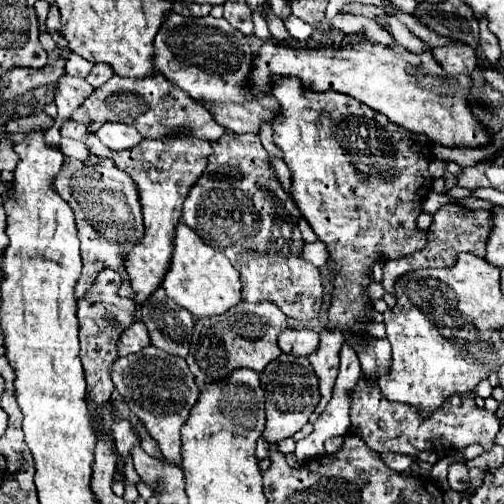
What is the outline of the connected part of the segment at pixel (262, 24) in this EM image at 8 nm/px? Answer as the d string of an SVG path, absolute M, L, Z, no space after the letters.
M254 14L254 36L256 38L262 38L262 40L268 40L270 38L268 24L266 24L266 20L260 14Z

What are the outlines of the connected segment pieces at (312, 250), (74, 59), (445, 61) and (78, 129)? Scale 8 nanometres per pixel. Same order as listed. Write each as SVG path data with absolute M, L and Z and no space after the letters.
M318 240L318 242L312 242L312 244L306 244L304 250L302 250L302 258L306 258L308 262L312 262L314 266L322 268L326 258L328 258L328 252L326 252L326 246Z
M70 54L68 56L68 64L66 64L66 72L72 74L72 76L80 76L80 78L86 78L90 74L94 64L90 64L88 60L80 58L78 54Z
M448 44L434 48L432 56L448 74L472 74L478 64L478 56L468 44Z
M66 120L60 128L62 136L68 136L68 138L74 138L74 140L84 140L84 134L86 134L86 128L74 120Z

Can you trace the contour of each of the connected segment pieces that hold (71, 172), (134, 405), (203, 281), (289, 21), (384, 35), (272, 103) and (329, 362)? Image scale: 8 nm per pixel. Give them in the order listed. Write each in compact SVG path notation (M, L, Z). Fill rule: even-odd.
M90 154L86 160L80 162L66 156L56 180L52 180L52 188L56 188L56 192L64 196L64 200L72 208L78 238L82 244L80 252L82 252L84 266L82 266L80 280L76 282L76 298L80 300L88 294L90 286L94 284L102 268L118 270L118 274L122 276L122 286L118 290L118 296L130 298L132 290L128 286L128 274L122 264L122 256L128 250L132 250L136 242L130 242L130 236L122 230L144 230L138 188L132 182L132 178L128 178L122 170L118 170L116 164L108 158Z
M146 346L138 354L118 358L112 364L110 378L112 378L118 394L128 404L128 408L144 422L150 436L158 442L158 446L164 454L164 460L180 466L182 464L180 428L188 420L190 408L196 404L196 400L200 396L200 390L194 382L192 372L188 370L186 360L180 356L166 354L164 350L160 350L156 346Z
M178 222L176 228L172 266L164 278L162 288L172 300L176 300L176 304L186 308L196 320L202 316L220 316L242 300L240 272L230 264L230 260L222 252L216 252L214 248L206 246L200 240L200 236L194 230L190 230L184 222Z
M288 16L288 18L282 18L288 34L294 38L294 40L308 40L312 36L312 26L306 24L304 20L296 18L296 16Z
M340 12L338 16L334 16L331 20L324 18L321 21L321 27L324 30L329 31L329 25L338 28L338 30L344 32L344 34L362 34L362 36L366 36L368 40L382 42L382 44L392 42L392 36L390 36L384 28L380 28L374 20L364 18L364 16Z
M172 12L162 24L154 46L154 66L158 72L186 90L196 102L204 104L224 128L236 134L260 134L260 126L264 122L272 124L276 112L280 112L274 96L252 96L248 92L244 78L248 78L252 70L254 52L248 38L236 32L224 18L188 18Z
M320 332L320 346L316 352L312 352L308 356L318 382L320 382L320 404L316 406L316 410L310 416L310 422L316 422L316 418L322 414L322 410L326 408L328 400L332 398L332 384L336 382L338 376L338 364L340 364L340 348L344 344L344 334L340 332Z

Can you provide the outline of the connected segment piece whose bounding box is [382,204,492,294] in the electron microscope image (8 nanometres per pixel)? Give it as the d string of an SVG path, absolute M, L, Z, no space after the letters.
M448 204L442 206L436 214L434 214L434 222L428 228L428 244L424 250L414 252L412 256L406 256L402 260L392 260L384 264L384 280L382 286L386 292L394 294L394 282L404 276L404 272L416 270L416 268L444 268L444 266L452 266L452 262L456 262L456 254L460 252L470 252L478 258L484 258L486 252L486 240L488 240L488 232L492 230L492 214L488 210L468 210L460 204Z

